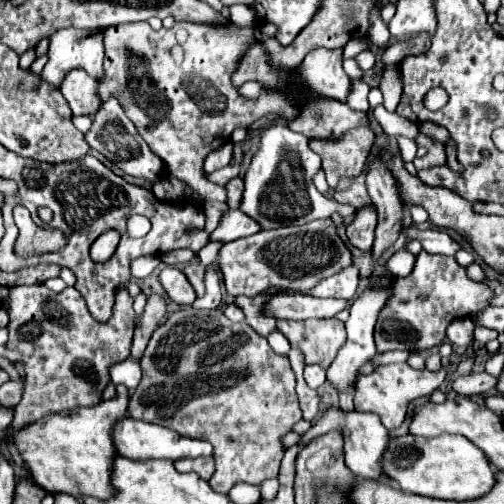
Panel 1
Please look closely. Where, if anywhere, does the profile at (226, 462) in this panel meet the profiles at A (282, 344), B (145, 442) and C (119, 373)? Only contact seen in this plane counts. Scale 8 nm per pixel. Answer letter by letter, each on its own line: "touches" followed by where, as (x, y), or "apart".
A: touches (273, 349)
B: touches (174, 430)
C: touches (142, 373)

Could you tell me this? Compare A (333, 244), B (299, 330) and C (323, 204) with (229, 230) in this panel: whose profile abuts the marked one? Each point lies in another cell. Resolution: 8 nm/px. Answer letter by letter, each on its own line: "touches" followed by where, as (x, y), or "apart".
A: touches (242, 237)
B: apart
C: touches (251, 218)

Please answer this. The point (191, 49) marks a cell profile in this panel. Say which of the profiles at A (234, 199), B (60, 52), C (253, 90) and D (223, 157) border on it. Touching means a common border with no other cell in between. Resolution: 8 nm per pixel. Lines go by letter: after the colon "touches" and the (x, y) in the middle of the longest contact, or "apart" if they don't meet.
A: touches (226, 192)
B: touches (104, 55)
C: touches (245, 97)
D: touches (209, 152)

